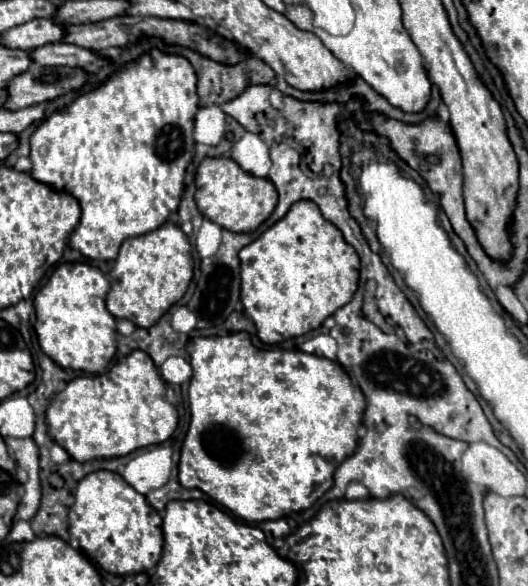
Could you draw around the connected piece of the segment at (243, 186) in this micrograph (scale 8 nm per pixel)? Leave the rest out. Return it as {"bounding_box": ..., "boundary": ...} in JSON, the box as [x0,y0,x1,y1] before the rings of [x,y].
{"bounding_box":[196,158,278,232],"boundary":[[[204,158],[196,172],[198,210],[230,232],[254,232],[276,208],[278,192],[268,178],[256,178],[244,172],[232,158]]]}

